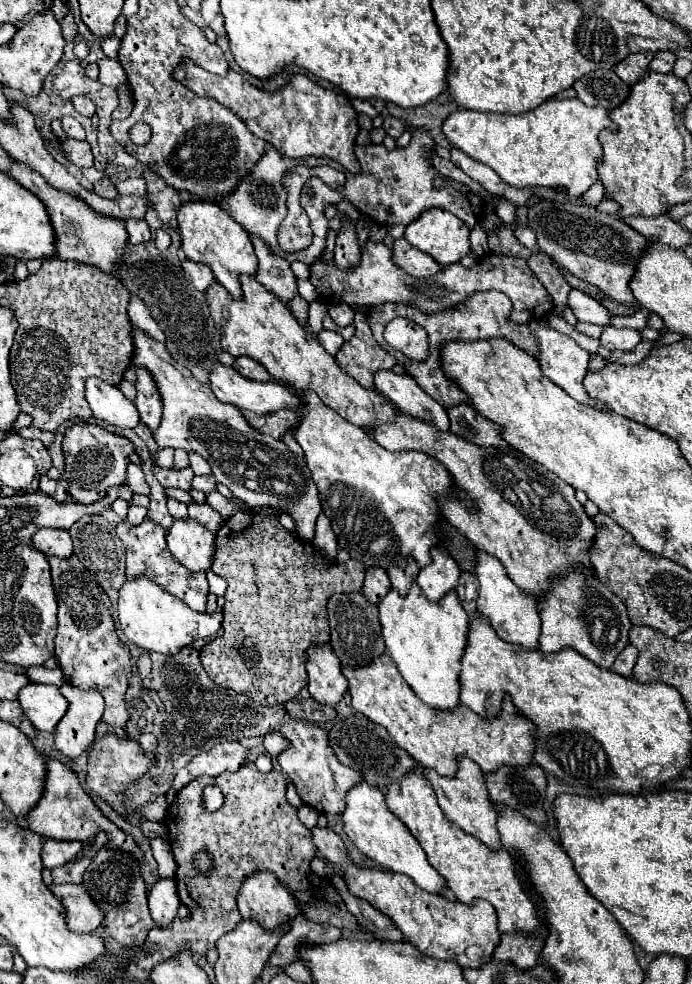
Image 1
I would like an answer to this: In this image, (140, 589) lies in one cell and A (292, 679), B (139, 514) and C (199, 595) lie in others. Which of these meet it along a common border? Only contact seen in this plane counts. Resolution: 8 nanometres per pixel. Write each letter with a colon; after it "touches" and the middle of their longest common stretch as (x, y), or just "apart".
A: touches (222, 618)
B: apart
C: touches (168, 592)

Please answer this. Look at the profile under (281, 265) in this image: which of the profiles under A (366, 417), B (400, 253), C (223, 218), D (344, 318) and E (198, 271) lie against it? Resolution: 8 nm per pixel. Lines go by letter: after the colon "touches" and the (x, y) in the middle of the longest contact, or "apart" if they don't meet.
A: touches (268, 289)
B: apart
C: touches (254, 253)
D: apart
E: apart

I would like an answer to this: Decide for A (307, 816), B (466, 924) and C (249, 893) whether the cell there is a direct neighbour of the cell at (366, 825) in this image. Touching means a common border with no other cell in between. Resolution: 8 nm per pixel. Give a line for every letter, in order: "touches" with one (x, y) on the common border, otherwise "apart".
A: apart
B: touches (410, 879)
C: apart

